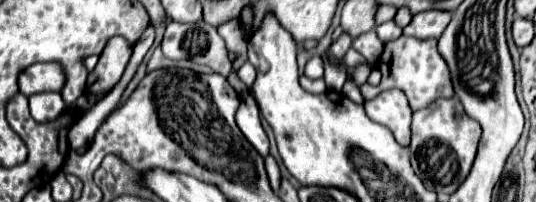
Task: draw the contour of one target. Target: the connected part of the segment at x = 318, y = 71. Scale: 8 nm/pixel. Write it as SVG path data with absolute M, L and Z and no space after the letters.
M308 61L304 75L310 79L320 79L324 75L324 63L322 61Z

